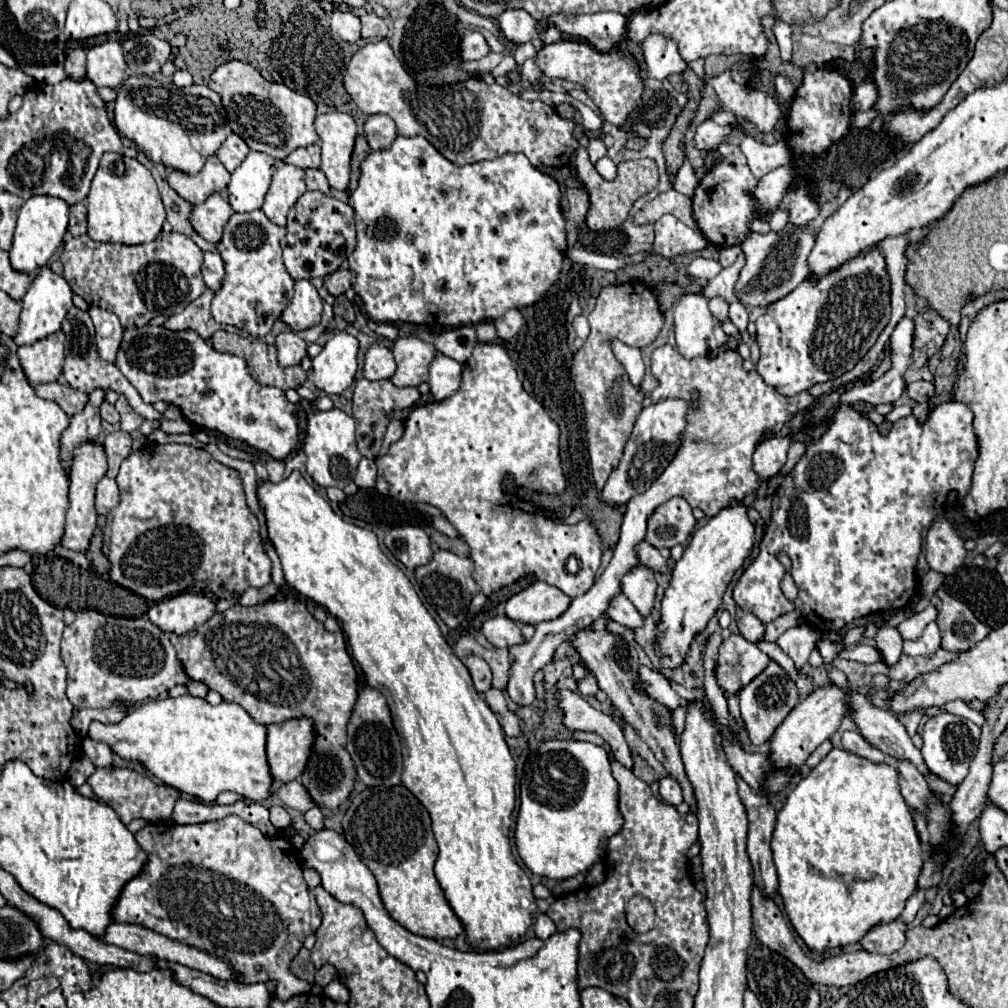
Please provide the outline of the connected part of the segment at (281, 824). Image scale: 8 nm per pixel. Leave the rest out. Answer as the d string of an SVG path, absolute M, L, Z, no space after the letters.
M273 806L269 812L271 812L271 824L273 824L275 828L285 830L285 828L289 826L289 814L285 812L285 808L281 808L281 806Z

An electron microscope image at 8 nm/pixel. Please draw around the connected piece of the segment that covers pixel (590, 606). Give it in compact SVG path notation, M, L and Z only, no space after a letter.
M665 344L657 348L651 356L651 374L659 380L659 386L651 392L653 402L665 398L683 398L689 402L691 392L697 390L699 408L693 410L693 406L689 406L685 440L669 468L665 468L665 472L651 484L647 492L627 502L627 512L621 524L621 536L605 572L595 580L589 592L571 600L571 606L565 614L561 614L557 620L537 624L533 638L511 650L513 664L507 692L509 698L519 706L531 706L535 702L533 674L551 662L555 648L565 640L565 636L569 636L573 628L591 626L591 622L605 612L609 600L621 592L621 576L629 572L629 568L637 566L635 546L645 538L649 512L653 512L653 508L665 504L673 496L685 498L691 508L701 508L707 518L717 516L733 502L743 502L759 488L759 478L751 468L751 456L759 440L763 440L767 432L773 432L777 424L783 426L789 418L789 412L793 418L797 412L807 410L815 402L809 392L801 392L791 398L781 396L775 388L767 386L755 370L747 372L743 368L743 358L737 350L723 350L713 356L683 358L677 350Z

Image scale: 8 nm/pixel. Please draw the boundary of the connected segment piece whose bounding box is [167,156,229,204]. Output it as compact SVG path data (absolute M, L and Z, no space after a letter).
M209 156L207 164L197 174L169 170L167 184L191 204L201 204L209 194L221 192L229 184L229 172L217 156Z

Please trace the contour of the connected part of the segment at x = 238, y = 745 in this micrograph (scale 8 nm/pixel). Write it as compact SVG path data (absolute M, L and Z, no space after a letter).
M191 694L179 698L165 698L165 700L149 700L143 702L137 710L125 716L119 724L105 726L101 722L91 722L89 736L93 740L105 742L125 760L139 760L145 768L155 774L161 782L195 796L203 802L215 802L221 792L237 792L245 800L263 802L273 792L273 774L267 762L265 744L267 744L267 726L257 724L239 704L235 702L221 702L219 706L211 706L203 698L195 698Z

